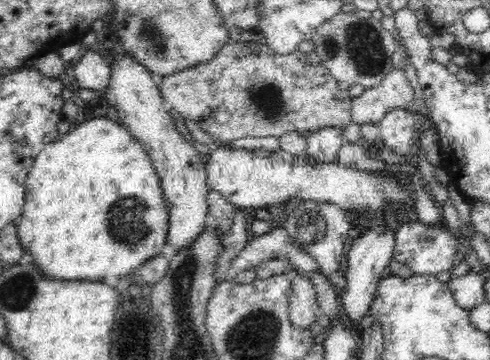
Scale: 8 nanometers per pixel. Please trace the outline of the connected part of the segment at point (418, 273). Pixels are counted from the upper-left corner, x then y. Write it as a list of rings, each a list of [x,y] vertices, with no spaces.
[[[414,218],[396,231],[393,258],[401,265],[406,265],[416,277],[436,276],[438,273],[450,272],[453,269],[458,244],[459,238],[442,223],[425,225]]]

